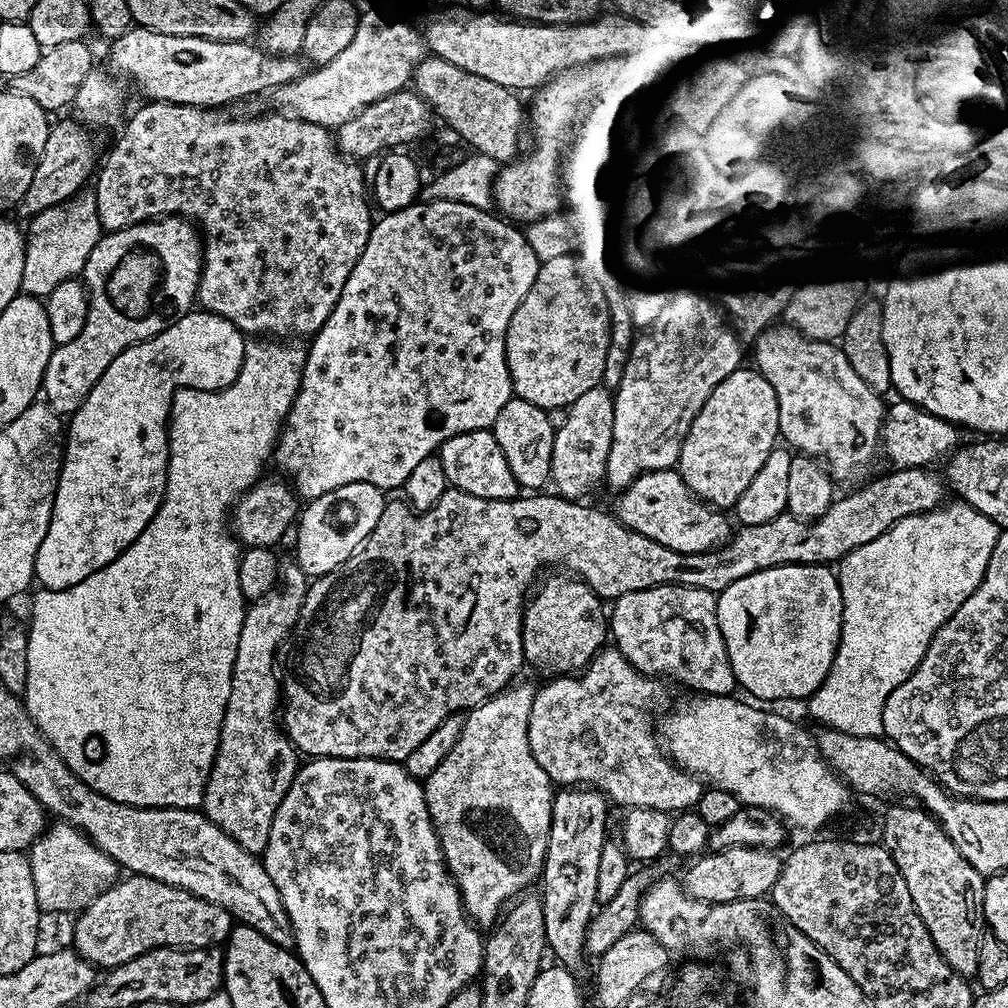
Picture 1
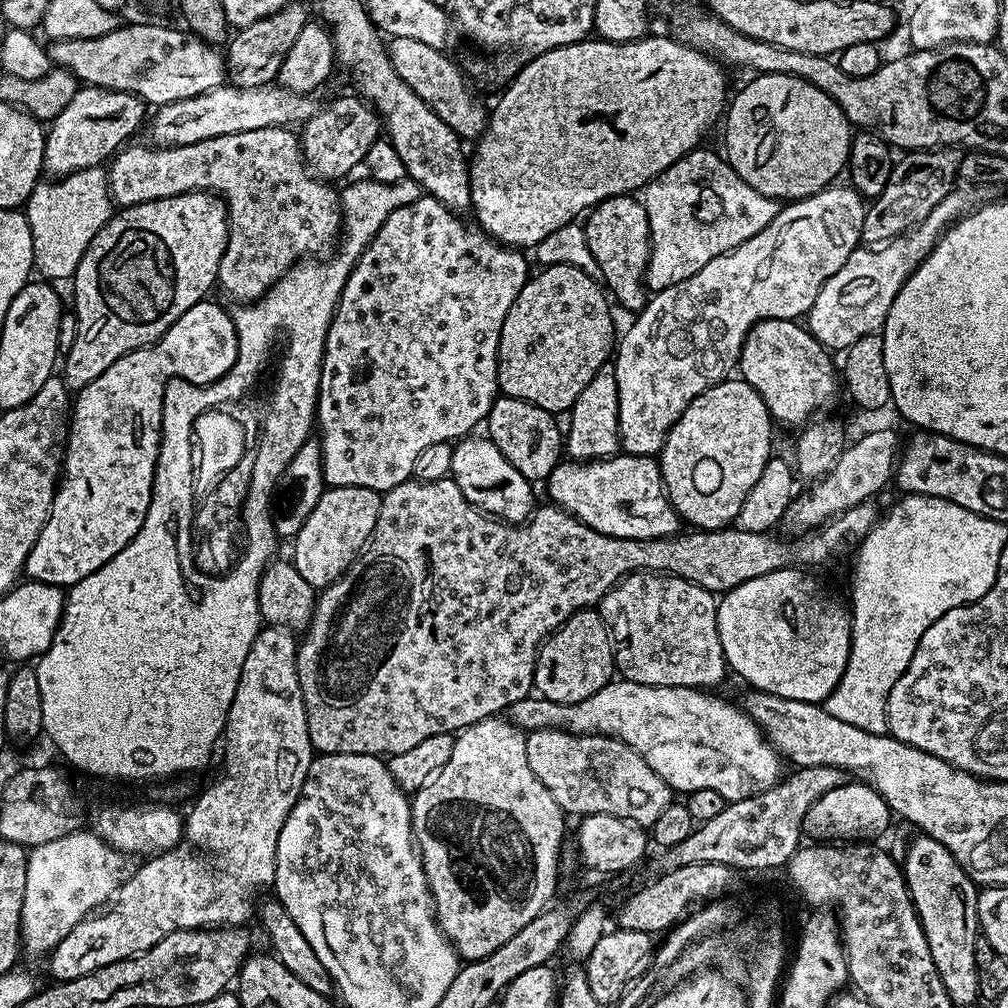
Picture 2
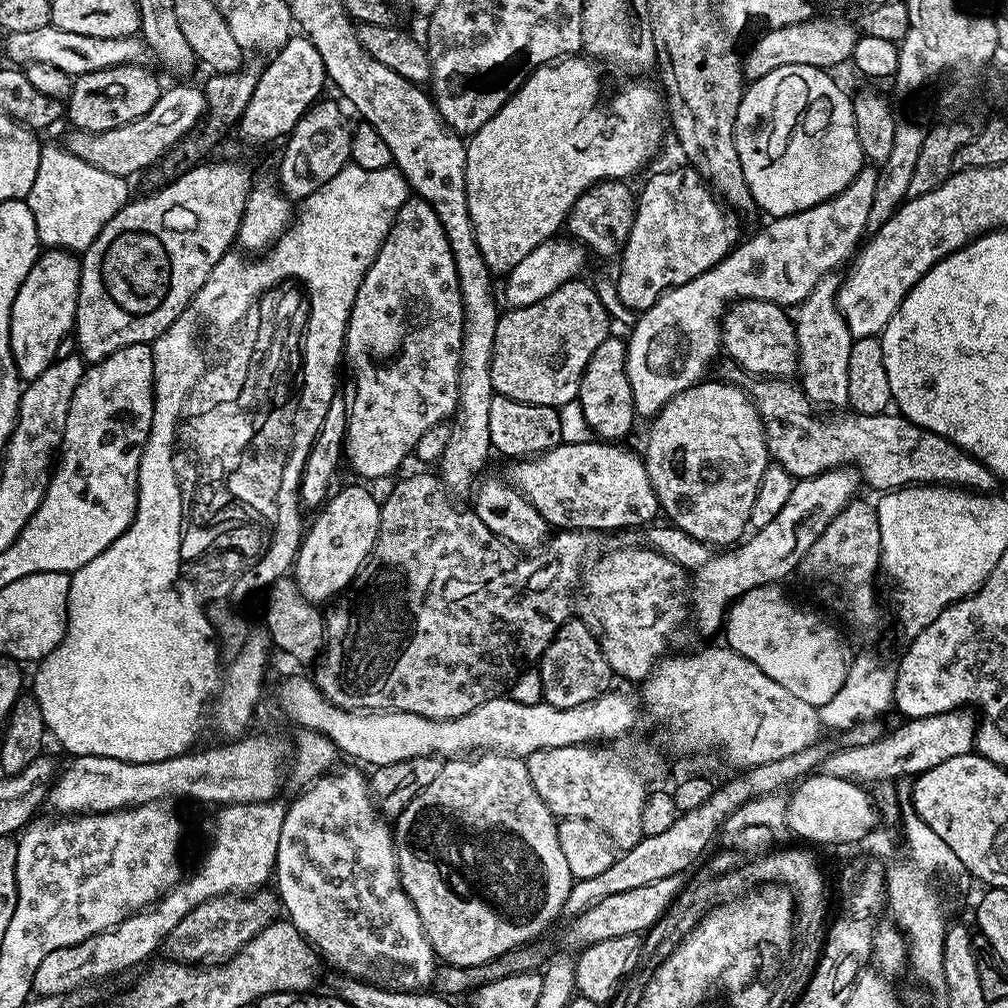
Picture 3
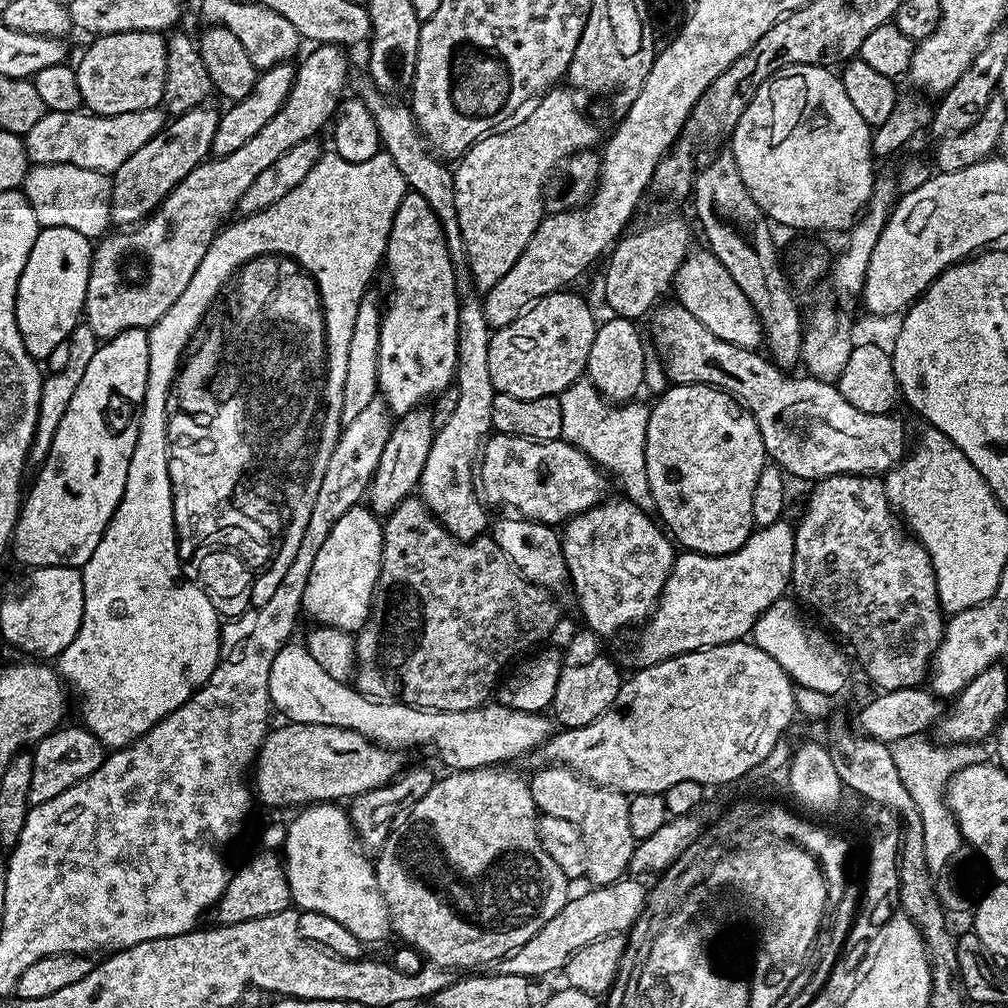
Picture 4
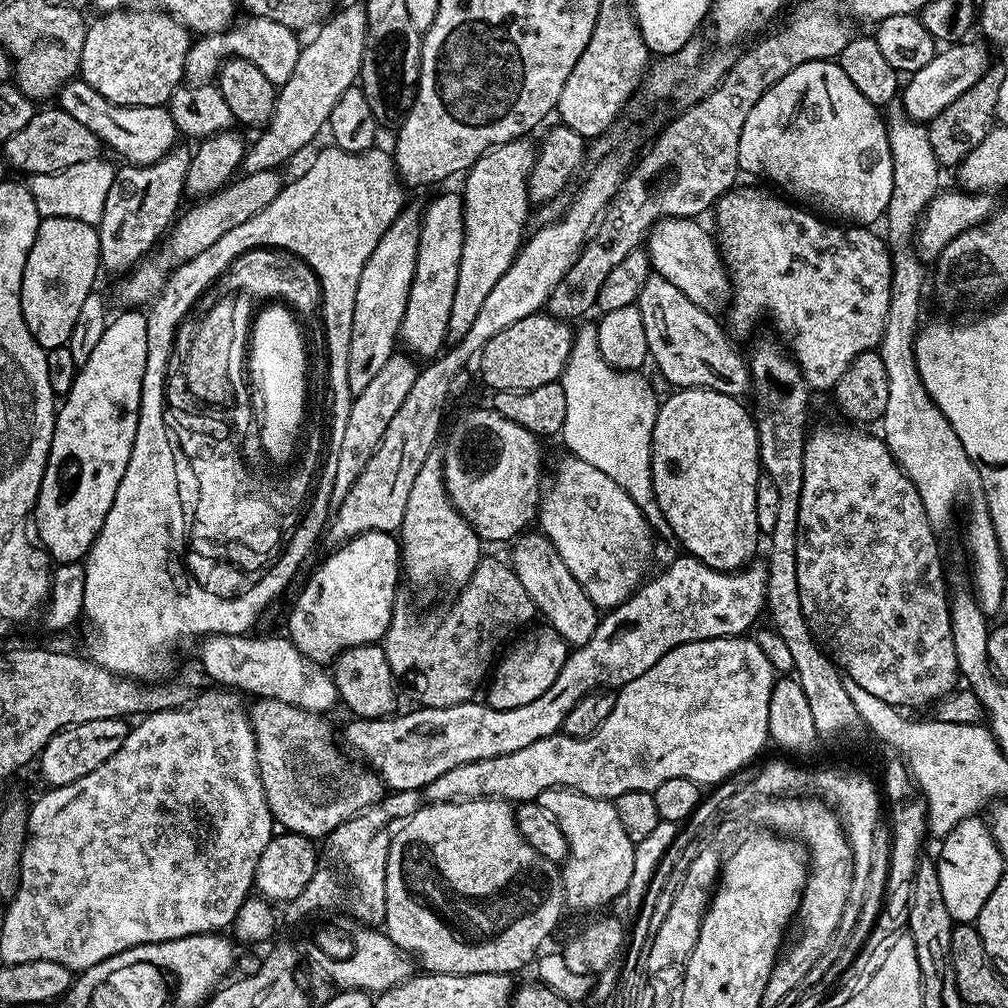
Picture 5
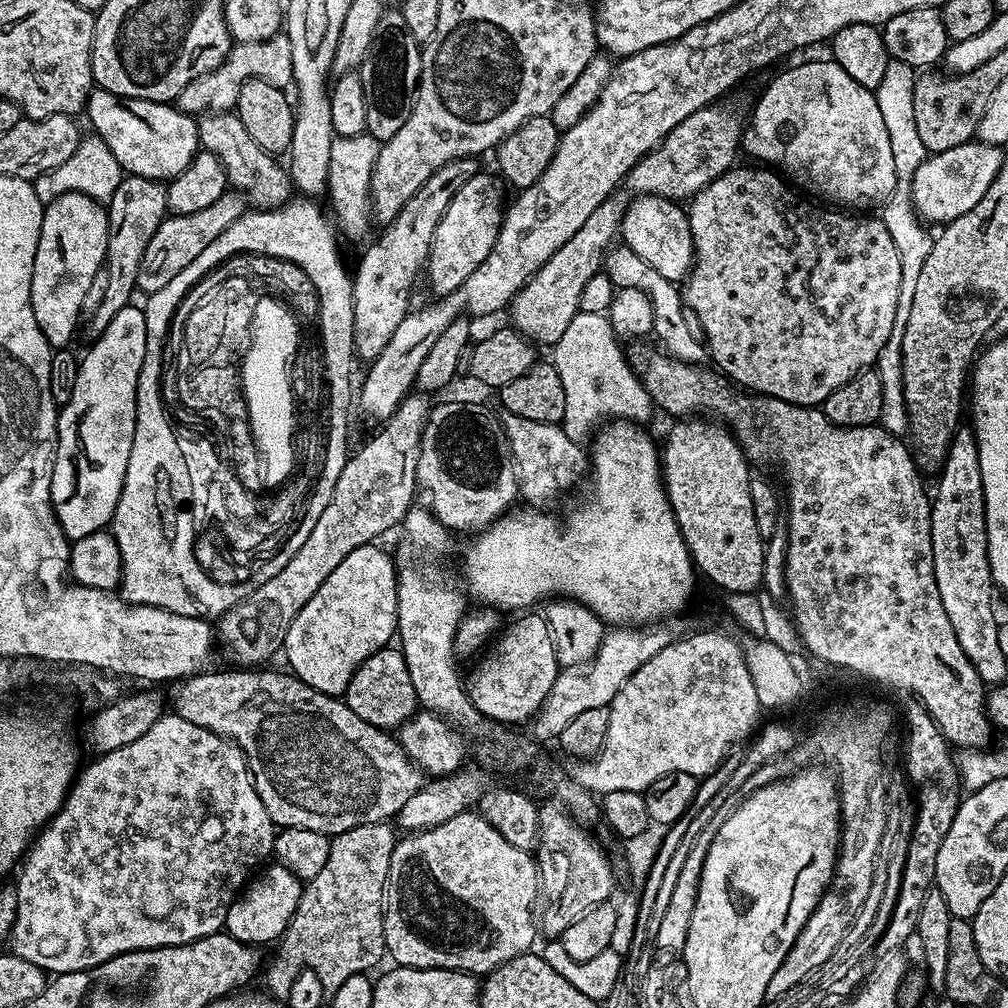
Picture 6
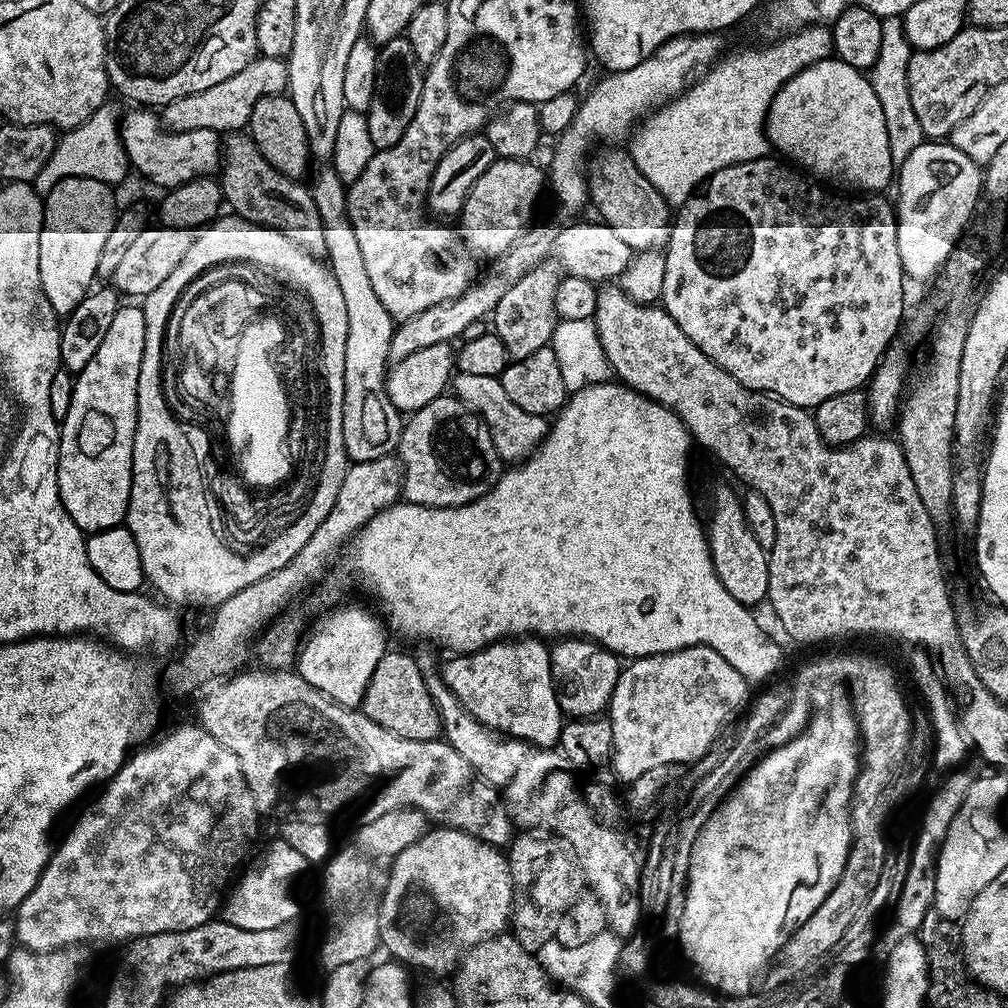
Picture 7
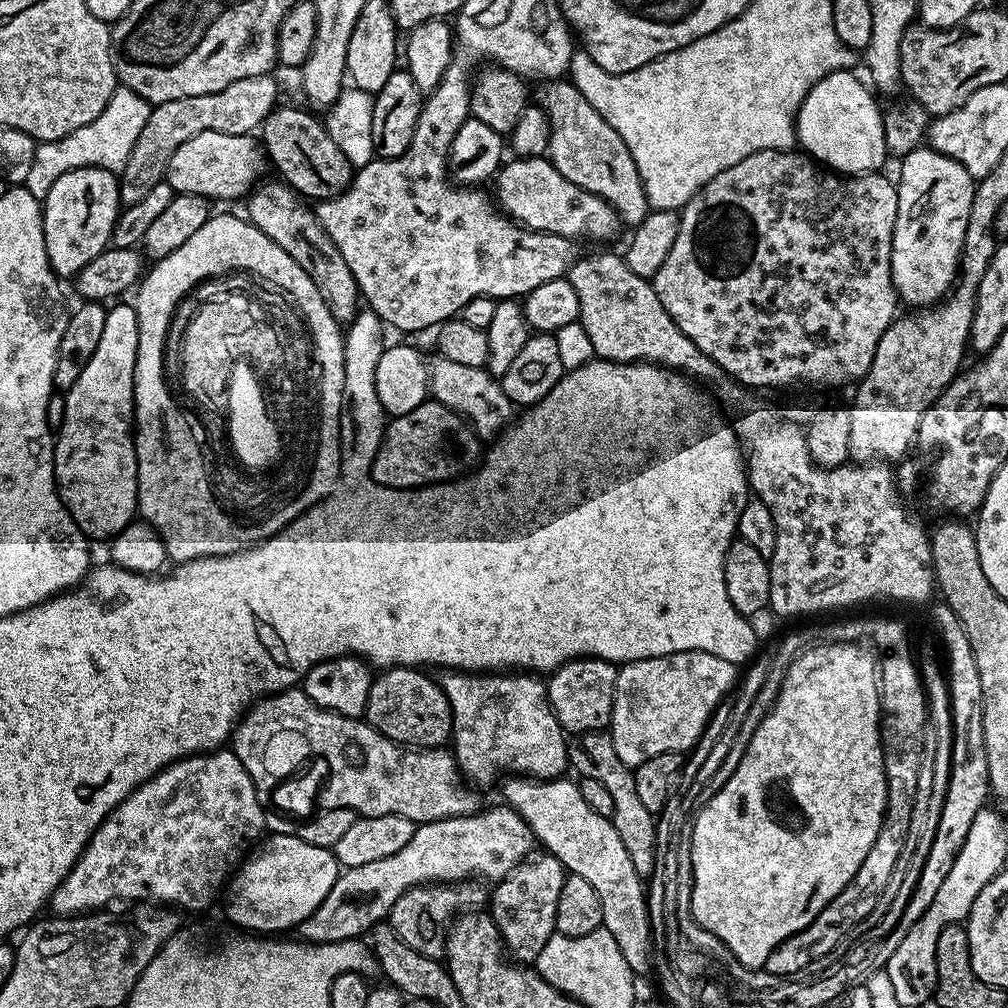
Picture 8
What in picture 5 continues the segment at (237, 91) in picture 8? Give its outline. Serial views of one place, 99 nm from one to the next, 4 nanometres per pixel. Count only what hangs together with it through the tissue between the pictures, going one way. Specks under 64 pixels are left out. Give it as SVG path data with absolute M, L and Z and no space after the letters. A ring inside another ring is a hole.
M248 18L245 24L238 24L222 32L201 35L188 51L187 75L196 82L211 81L225 60L237 56L246 58L246 62L254 62L254 66L258 66L272 84L285 84L290 74L294 74L294 66L298 66L302 47L302 40L296 37L299 35L293 29L282 26L282 22L270 22L266 18Z

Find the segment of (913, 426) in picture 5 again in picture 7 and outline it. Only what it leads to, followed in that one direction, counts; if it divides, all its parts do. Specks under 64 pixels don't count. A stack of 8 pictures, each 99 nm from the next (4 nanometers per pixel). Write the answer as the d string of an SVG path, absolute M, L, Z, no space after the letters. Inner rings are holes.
M900 16L887 17L882 26L882 50L878 50L878 62L874 62L870 69L870 79L874 94L878 94L878 102L882 105L882 118L886 118L886 138L890 142L893 165L896 166L926 140L922 125L914 114L914 105L910 102L908 67L913 51L904 33L903 19Z

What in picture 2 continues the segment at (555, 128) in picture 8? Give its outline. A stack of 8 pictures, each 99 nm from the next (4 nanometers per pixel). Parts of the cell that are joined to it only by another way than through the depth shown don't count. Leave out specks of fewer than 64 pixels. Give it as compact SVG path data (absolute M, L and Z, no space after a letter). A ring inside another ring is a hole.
M759 320L744 338L740 347L739 375L764 399L768 413L773 421L784 424L803 425L808 415L820 404L823 392L832 392L838 388L838 372L832 369L832 360L823 344L812 336L807 327L801 326L796 320Z

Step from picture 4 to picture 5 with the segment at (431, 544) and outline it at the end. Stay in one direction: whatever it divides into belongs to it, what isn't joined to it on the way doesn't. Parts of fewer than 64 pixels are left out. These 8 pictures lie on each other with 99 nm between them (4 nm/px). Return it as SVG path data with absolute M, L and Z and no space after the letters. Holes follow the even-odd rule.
M488 558L481 559L472 577L455 596L456 601L445 610L444 617L437 624L419 620L404 594L397 595L396 603L392 606L392 617L382 641L386 662L392 671L392 679L403 687L405 684L416 695L415 703L421 708L445 708L469 703L475 697L472 695L475 694L476 687L485 683L498 653L513 639L512 631L531 625L531 620L538 616L530 594L526 594L522 582L511 567L507 563L499 564L498 561Z

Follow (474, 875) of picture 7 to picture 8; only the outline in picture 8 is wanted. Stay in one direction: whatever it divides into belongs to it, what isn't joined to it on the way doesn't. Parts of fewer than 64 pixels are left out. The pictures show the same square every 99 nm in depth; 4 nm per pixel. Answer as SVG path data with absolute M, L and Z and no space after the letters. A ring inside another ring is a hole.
M422 884L418 888L406 890L402 894L402 898L398 898L398 902L394 902L392 915L390 917L390 923L394 931L397 932L398 938L400 938L406 946L410 946L411 949L425 955L426 958L440 960L441 957L445 955L446 945L450 940L450 925L457 919L458 913L461 911L459 908L462 907L463 904L470 903L476 896L476 892L472 888L464 888L461 892L456 888L459 887L446 884Z

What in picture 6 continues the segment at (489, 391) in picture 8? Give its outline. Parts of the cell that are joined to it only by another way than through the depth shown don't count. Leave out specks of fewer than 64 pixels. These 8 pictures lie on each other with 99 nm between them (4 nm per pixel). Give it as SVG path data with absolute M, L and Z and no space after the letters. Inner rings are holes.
M504 412L502 416L504 433L512 451L512 462L516 466L518 492L529 505L540 510L551 500L556 500L567 488L572 488L584 472L589 471L590 460L577 441L566 436L560 424L530 422L530 418L518 418L518 414Z

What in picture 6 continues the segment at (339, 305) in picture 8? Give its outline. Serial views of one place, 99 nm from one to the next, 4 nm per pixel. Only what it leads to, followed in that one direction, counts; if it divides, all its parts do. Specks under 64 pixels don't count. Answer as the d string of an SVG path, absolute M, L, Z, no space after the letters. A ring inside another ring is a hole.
M213 111L211 114L201 115L198 127L201 149L212 152L219 158L228 175L229 185L245 197L253 209L281 208L288 203L293 195L294 185L287 171L276 161L279 159L273 153L262 150L262 146L258 146L254 138L250 138L250 133L246 131L246 126L242 126L235 111Z

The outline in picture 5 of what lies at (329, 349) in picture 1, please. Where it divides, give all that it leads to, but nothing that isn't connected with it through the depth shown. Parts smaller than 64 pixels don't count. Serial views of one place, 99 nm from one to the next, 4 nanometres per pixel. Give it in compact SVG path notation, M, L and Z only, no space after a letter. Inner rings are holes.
M459 191L444 192L432 204L423 205L418 238L418 258L414 266L414 282L406 302L399 339L413 357L435 358L448 340L450 305L454 303L454 286L458 283L458 262L464 241L464 197Z

